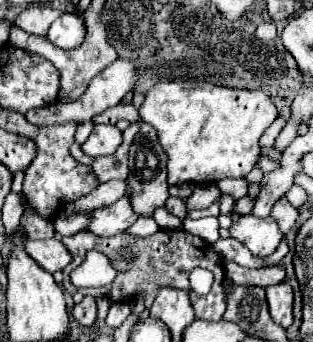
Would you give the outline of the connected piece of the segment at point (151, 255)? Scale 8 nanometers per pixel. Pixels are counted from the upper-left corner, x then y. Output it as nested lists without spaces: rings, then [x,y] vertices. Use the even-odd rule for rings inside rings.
[[[82,230],[82,232],[76,232],[74,236],[64,236],[62,244],[74,256],[72,264],[62,270],[64,272],[64,282],[62,284],[64,284],[66,292],[70,292],[72,296],[78,292],[78,288],[70,282],[70,272],[84,262],[86,252],[98,250],[110,260],[110,264],[114,266],[118,276],[114,278],[112,284],[108,284],[104,288],[96,288],[96,290],[80,290],[82,294],[104,296],[104,298],[110,298],[112,302],[132,302],[132,298],[144,296],[144,306],[150,308],[150,304],[154,302],[154,298],[158,294],[158,288],[170,286],[170,288],[180,288],[180,290],[190,292],[190,284],[188,284],[190,272],[194,268],[208,268],[214,274],[214,284],[212,284],[210,296],[196,296],[196,294],[192,296],[190,294],[190,302],[192,302],[192,308],[196,312],[196,318],[210,320],[210,322],[222,320],[222,314],[226,310],[224,308],[226,302],[224,302],[224,290],[222,290],[224,268],[222,268],[220,254],[212,248],[212,244],[206,244],[198,236],[192,236],[190,232],[184,232],[184,230],[158,230],[152,236],[140,238],[140,236],[132,236],[128,232],[120,232],[120,234],[114,234],[114,236],[94,236],[88,230]]]

